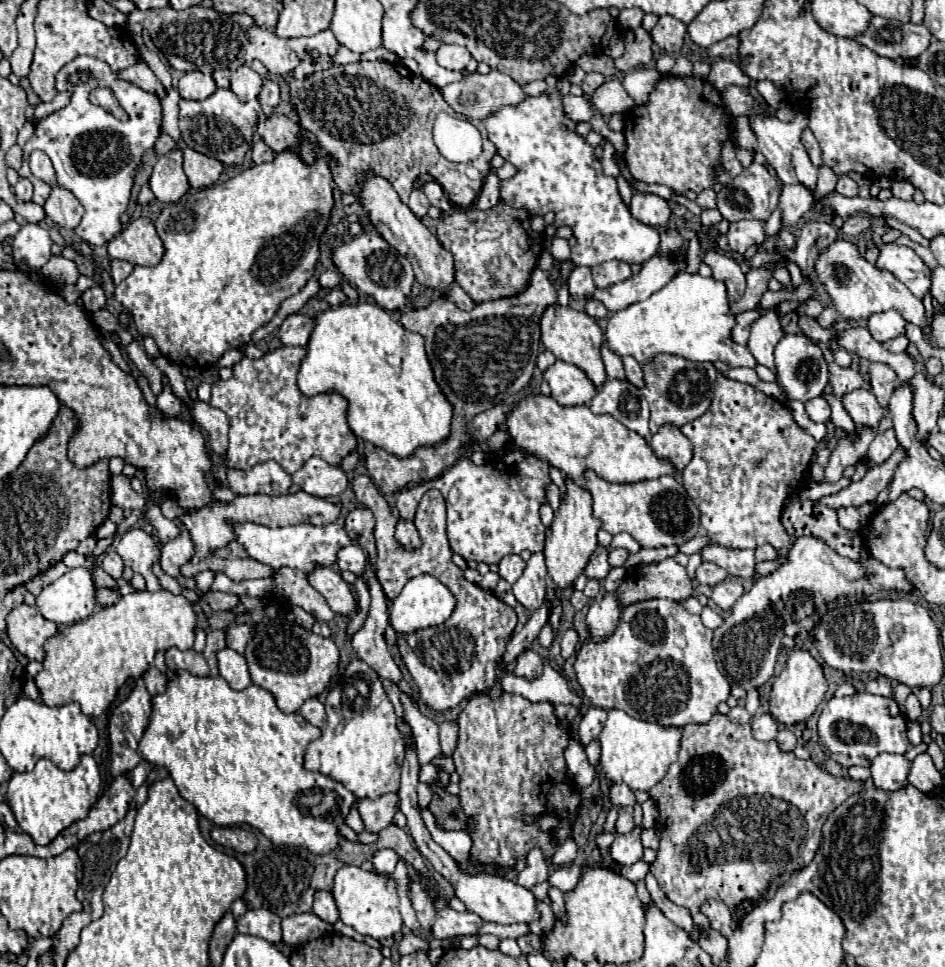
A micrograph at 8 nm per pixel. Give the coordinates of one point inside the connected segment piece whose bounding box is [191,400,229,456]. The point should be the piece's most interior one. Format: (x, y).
(214, 422)

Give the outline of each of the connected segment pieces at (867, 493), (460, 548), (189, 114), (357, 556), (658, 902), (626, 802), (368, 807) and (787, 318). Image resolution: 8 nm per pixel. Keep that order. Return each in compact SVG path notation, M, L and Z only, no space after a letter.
M897 448L889 460L885 460L879 466L871 466L867 470L867 474L859 482L851 482L841 492L821 498L821 502L827 504L829 508L835 508L835 510L839 506L855 506L855 508L859 508L859 506L863 506L867 502L875 502L877 494L891 482L893 472L895 472L895 468L897 468L897 464L901 460L903 460L903 450Z
M509 448L505 452L505 456L501 456L499 460L487 462L481 466L473 464L471 458L463 456L451 466L451 470L443 472L439 478L417 484L417 486L403 488L397 494L397 510L399 510L403 520L413 522L421 496L431 488L439 490L443 494L443 498L447 500L447 538L449 538L451 550L457 552L459 556L463 556L467 562L473 560L473 562L485 562L491 566L491 564L497 564L507 554L521 554L523 550L529 550L529 552L543 550L545 526L541 524L539 508L543 504L549 504L549 500L547 500L547 486L549 484L551 484L551 478L549 478L549 464L547 462L543 462L535 456L529 456L519 448Z
M219 88L205 100L181 100L179 102L179 130L183 142L197 150L203 152L205 156L211 156L213 160L219 160L225 166L239 166L243 158L251 152L253 144L253 132L257 124L257 112L239 102L231 90Z
M351 544L351 546L339 550L337 566L339 566L339 570L349 570L349 572L353 572L359 578L359 576L365 574L367 554L357 544Z
M651 872L645 876L645 884L647 884L647 890L649 890L651 900L655 902L655 906L657 906L671 922L679 924L679 928L683 928L683 930L689 932L689 930L693 928L693 920L691 920L689 912L687 912L685 908L669 902L669 900L665 898L665 894L659 890L659 884L657 884L657 880L651 876Z
M613 784L609 790L609 800L613 806L633 806L635 804L635 796L633 790L627 784Z
M383 794L377 800L359 800L359 814L365 824L365 832L381 832L393 820L397 812L397 794Z
M791 312L791 314L785 314L781 318L781 326L783 326L783 332L795 332L795 334L803 334L797 326L797 314Z

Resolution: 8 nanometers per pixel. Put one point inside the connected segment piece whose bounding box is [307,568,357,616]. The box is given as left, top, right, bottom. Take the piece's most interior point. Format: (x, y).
(337, 592)

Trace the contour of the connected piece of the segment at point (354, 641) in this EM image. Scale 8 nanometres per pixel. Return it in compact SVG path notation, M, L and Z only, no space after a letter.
M377 578L369 580L369 592L371 592L371 606L369 606L369 614L363 622L363 626L351 634L351 646L355 650L355 654L367 662L381 678L389 678L393 680L401 690L405 690L407 694L411 694L411 686L405 682L399 666L395 664L395 660L391 658L383 632L389 624L389 616L387 616L387 604L385 604L385 594L377 582Z

